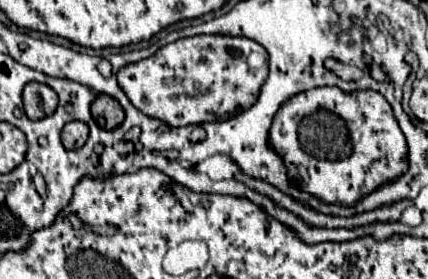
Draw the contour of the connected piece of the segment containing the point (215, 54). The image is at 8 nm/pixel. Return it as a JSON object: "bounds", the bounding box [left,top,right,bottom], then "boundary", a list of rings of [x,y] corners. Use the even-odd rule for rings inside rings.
{"bounds":[117,35,267,127],"boundary":[[[195,35],[173,41],[151,57],[121,67],[117,81],[139,111],[171,127],[185,127],[219,121],[249,109],[257,101],[267,73],[267,53],[259,43],[233,35]],[[251,53],[263,55],[265,63],[253,69],[249,65]]]}

